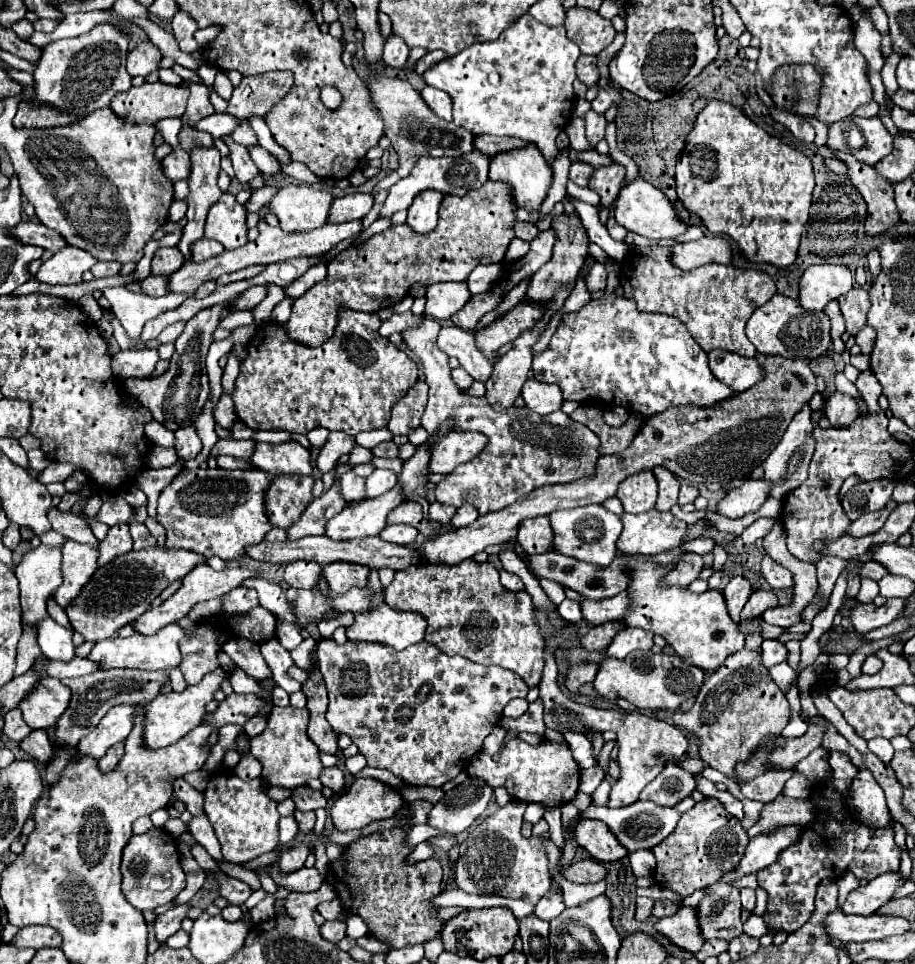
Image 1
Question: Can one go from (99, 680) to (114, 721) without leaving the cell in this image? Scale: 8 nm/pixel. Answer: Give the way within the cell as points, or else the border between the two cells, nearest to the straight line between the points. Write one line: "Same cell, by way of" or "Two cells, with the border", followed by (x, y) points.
Two cells, with the border (77, 747), (80, 739), (83, 739), (88, 733), (96, 729), (104, 715), (109, 713), (116, 705), (130, 704), (137, 706)

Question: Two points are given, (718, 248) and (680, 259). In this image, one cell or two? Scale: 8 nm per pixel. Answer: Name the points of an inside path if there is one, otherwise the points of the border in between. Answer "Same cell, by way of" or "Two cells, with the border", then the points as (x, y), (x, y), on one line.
Same cell, by way of (698, 250)

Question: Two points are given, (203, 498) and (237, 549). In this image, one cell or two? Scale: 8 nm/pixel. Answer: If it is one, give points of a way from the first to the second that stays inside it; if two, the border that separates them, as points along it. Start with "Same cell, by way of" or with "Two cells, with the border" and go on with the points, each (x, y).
Same cell, by way of (224, 519), (233, 544)

